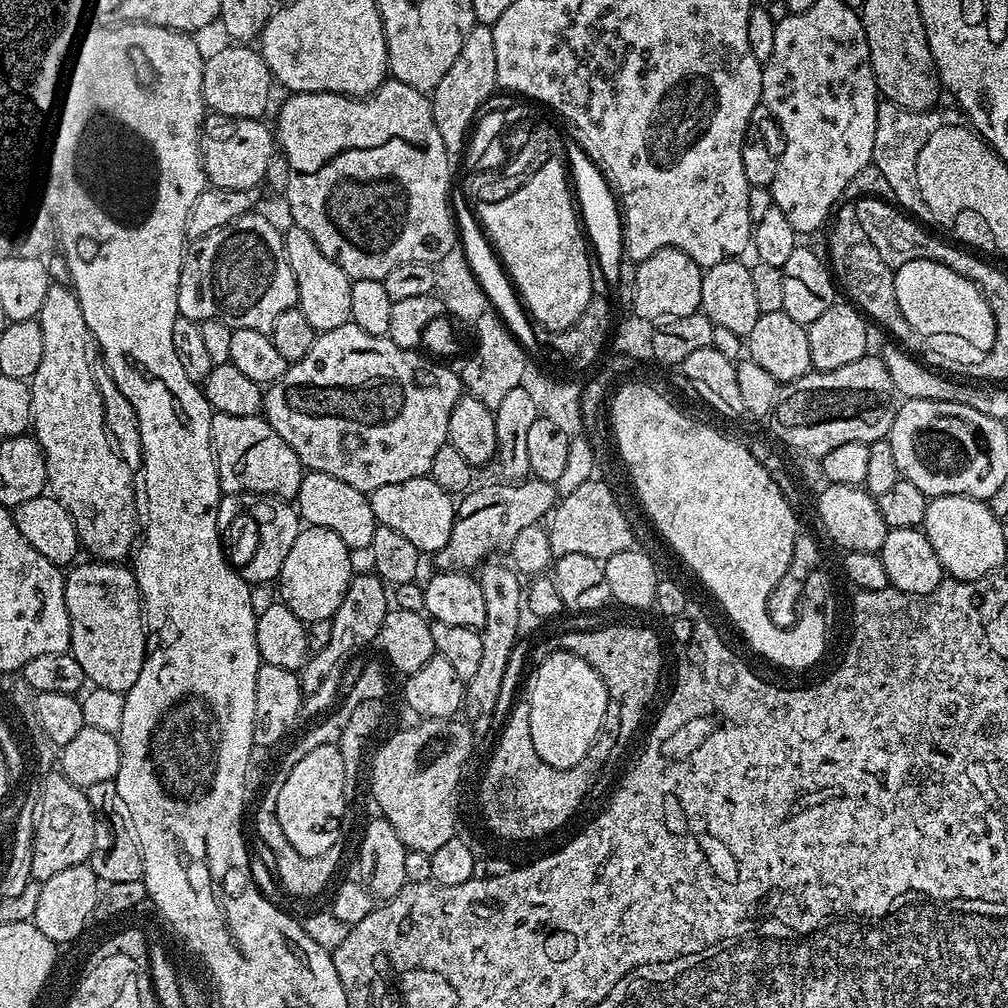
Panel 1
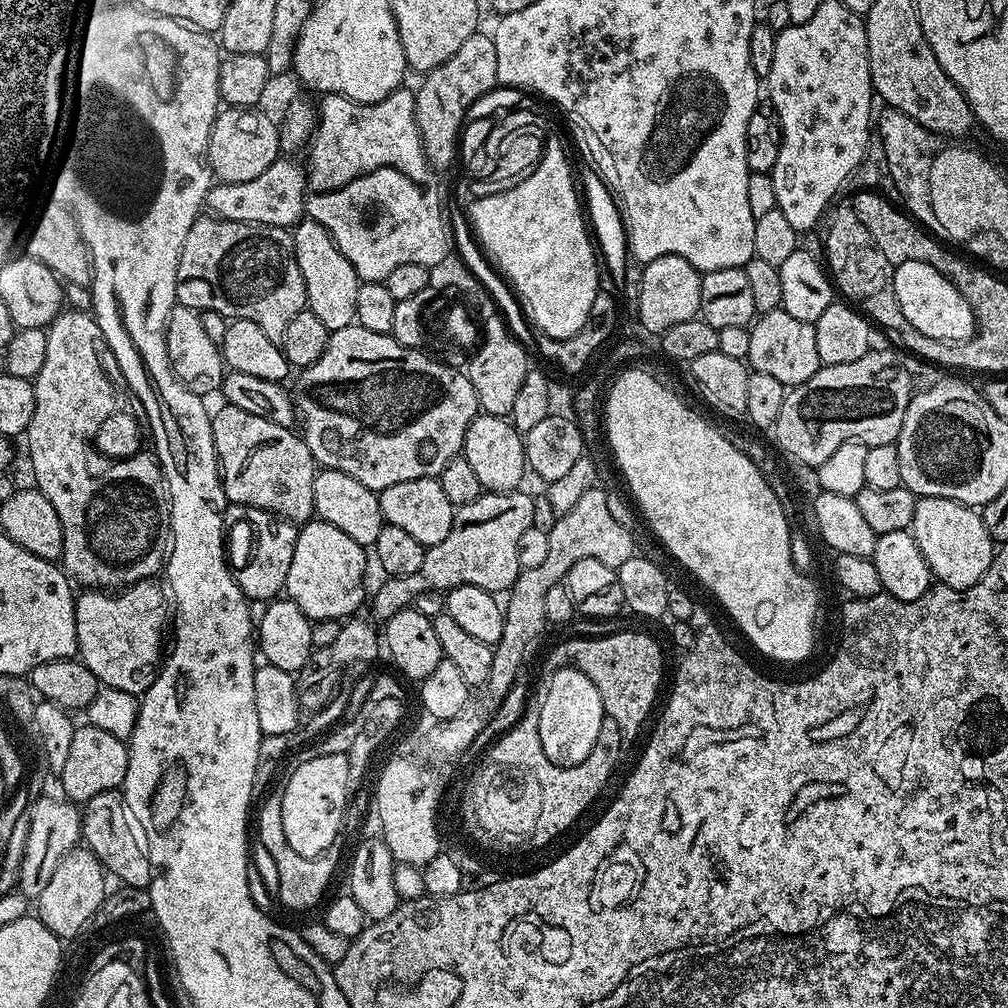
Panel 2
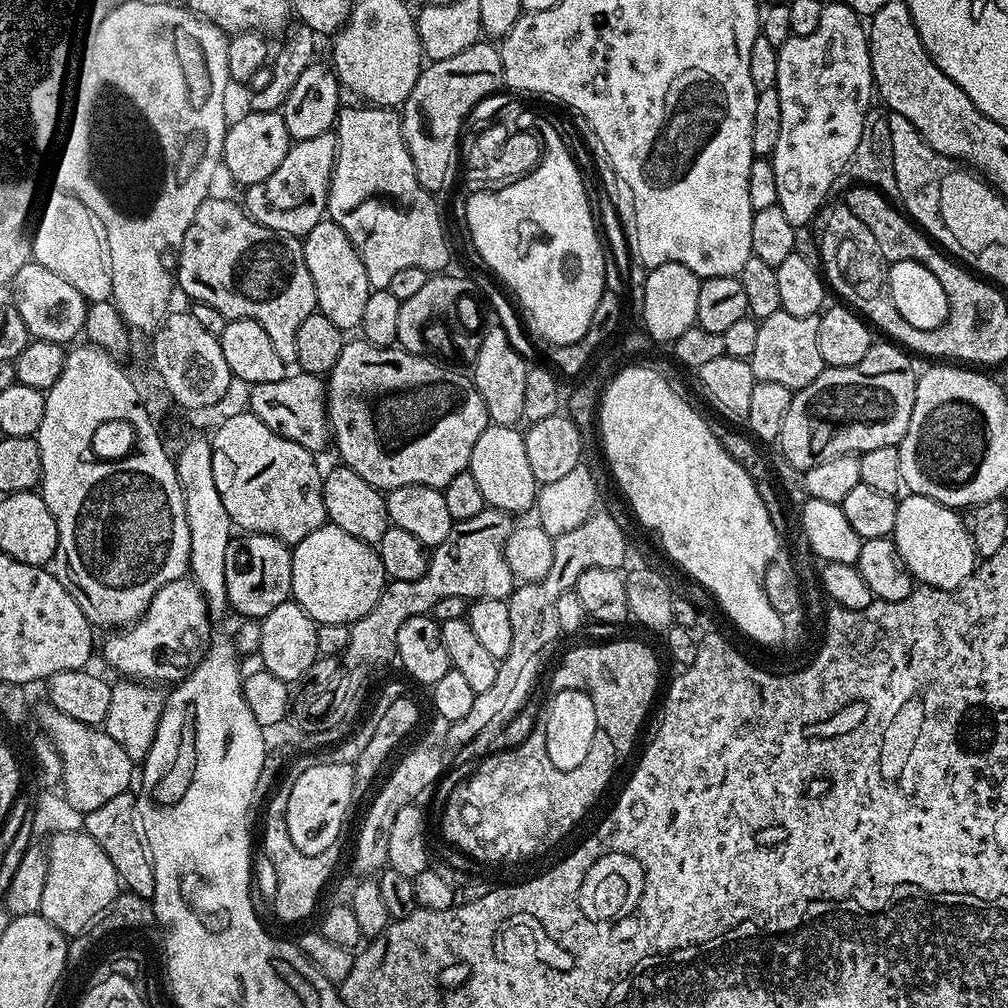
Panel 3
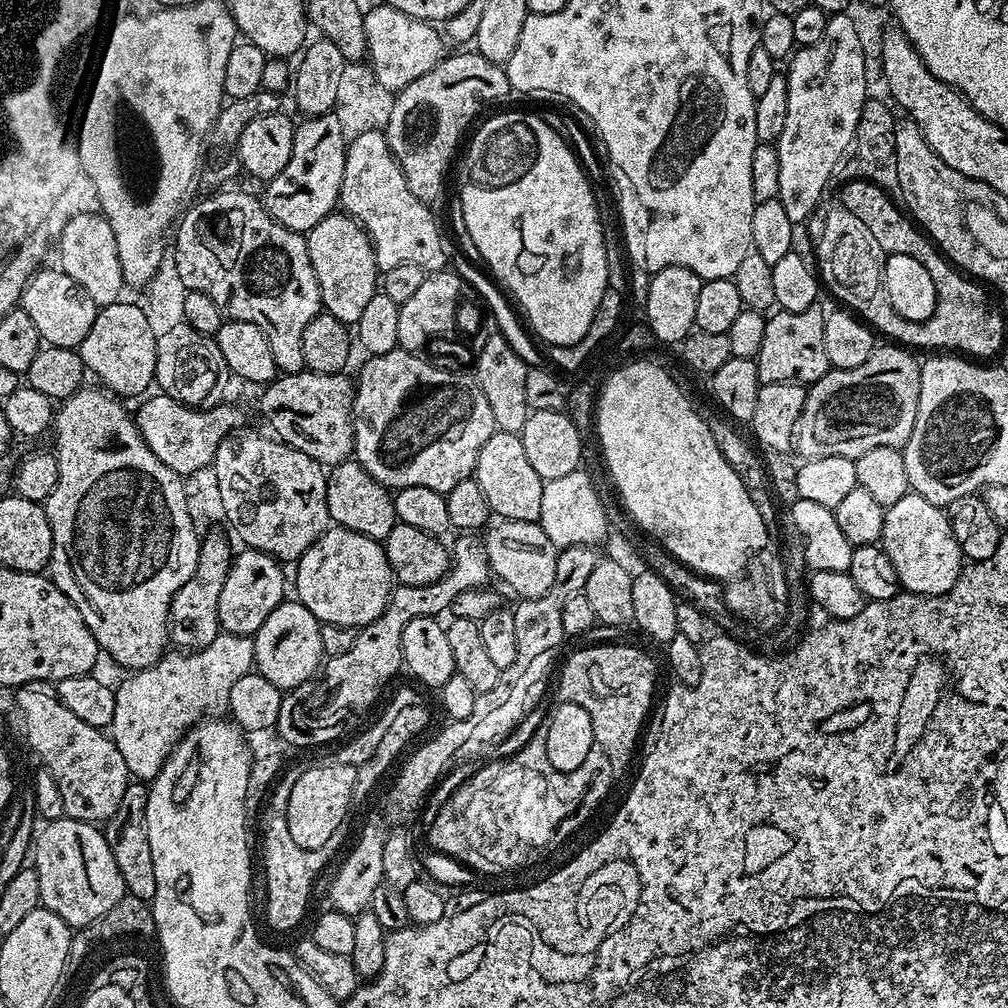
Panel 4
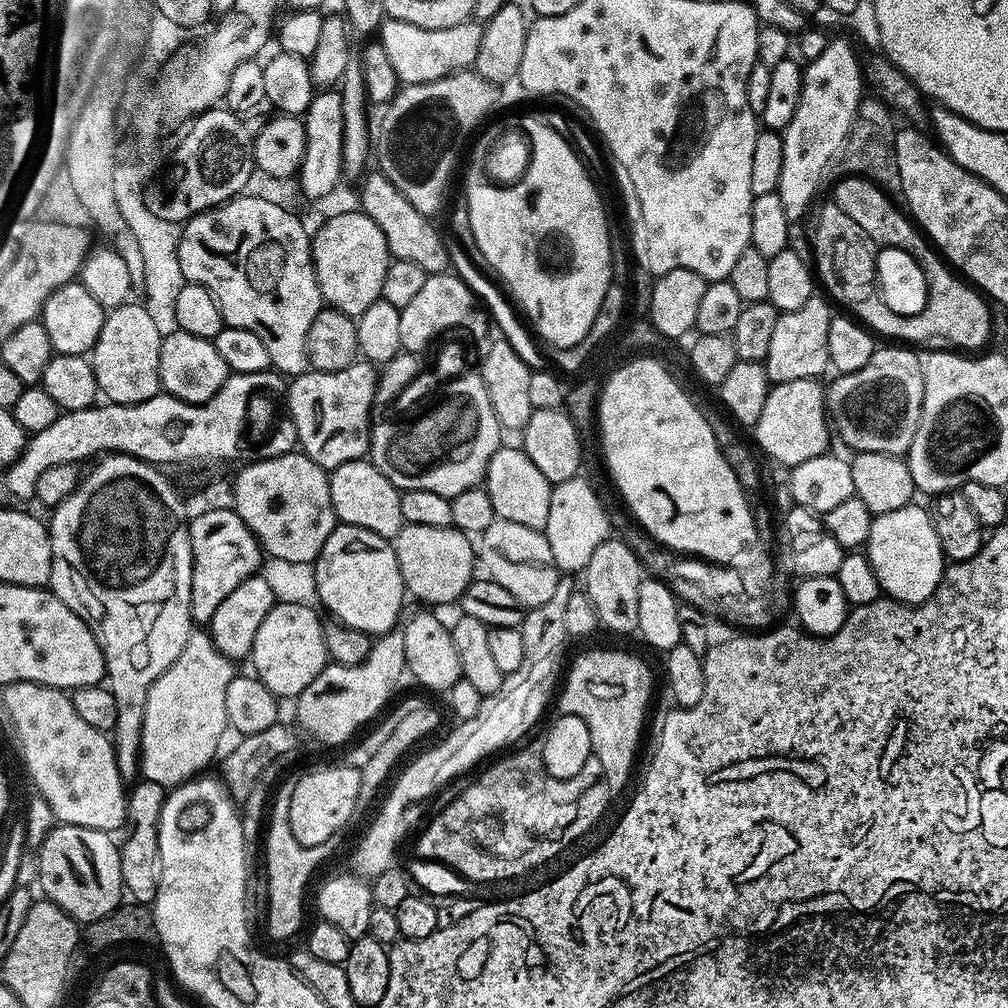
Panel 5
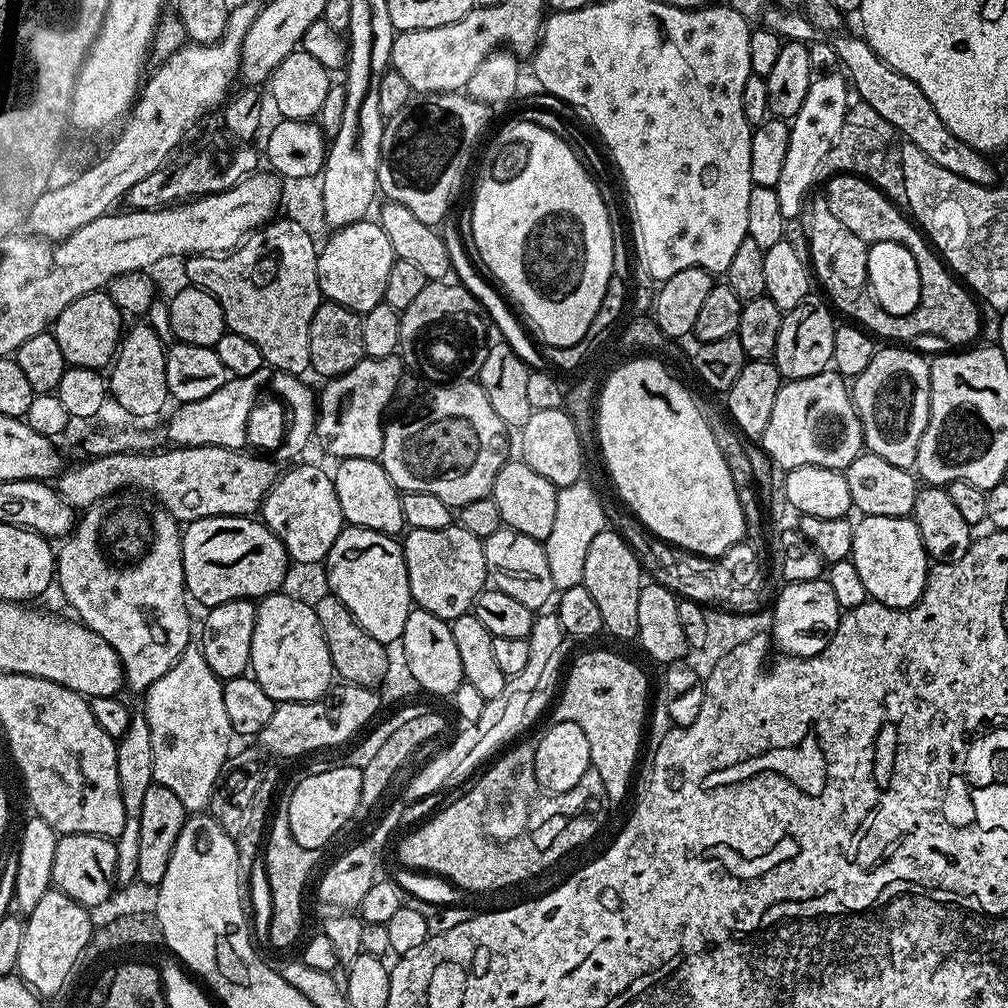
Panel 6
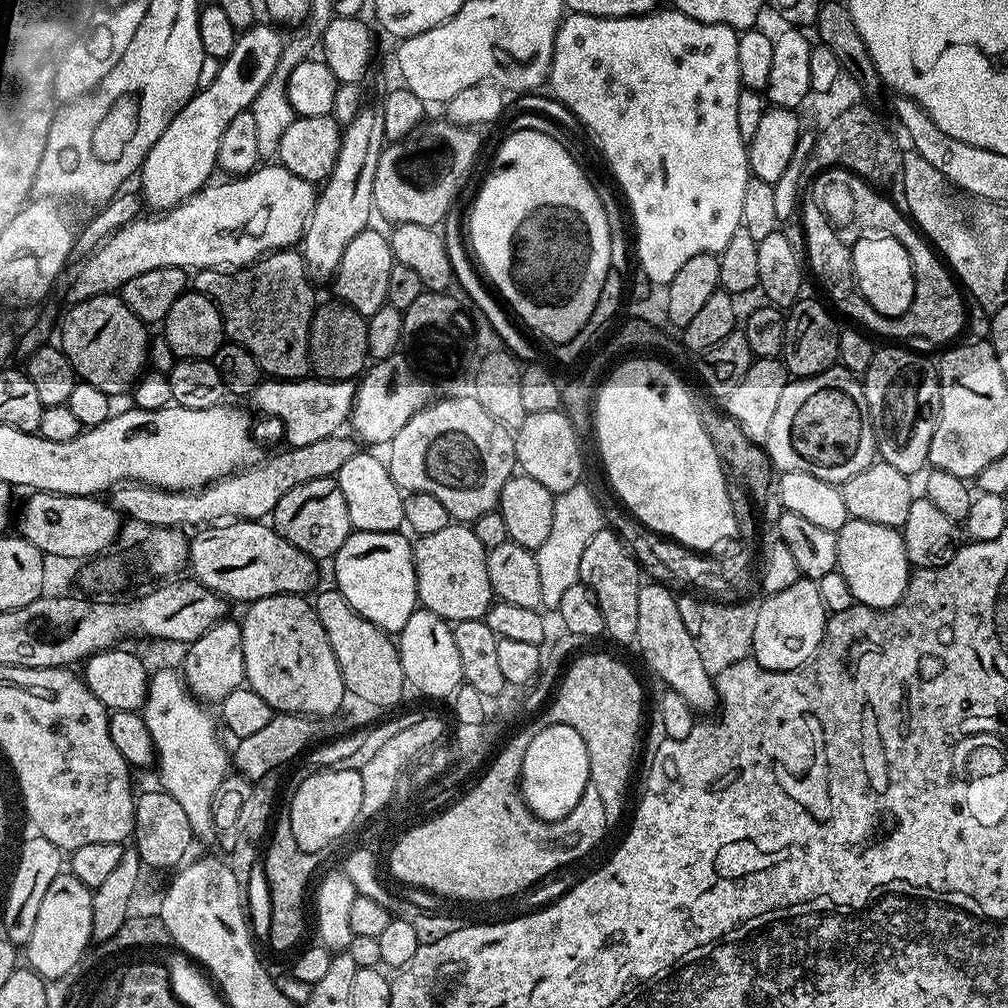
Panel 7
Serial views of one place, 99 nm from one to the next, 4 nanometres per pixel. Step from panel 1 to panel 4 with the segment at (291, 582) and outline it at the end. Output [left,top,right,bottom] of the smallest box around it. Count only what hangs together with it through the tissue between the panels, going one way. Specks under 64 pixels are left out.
[295,527,394,630]

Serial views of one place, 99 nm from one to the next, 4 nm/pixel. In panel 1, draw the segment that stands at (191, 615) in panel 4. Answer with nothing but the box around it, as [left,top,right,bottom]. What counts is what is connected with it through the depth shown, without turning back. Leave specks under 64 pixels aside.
[64,563,146,694]

